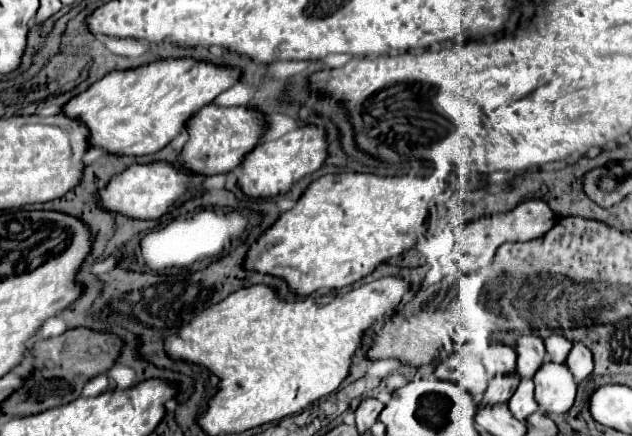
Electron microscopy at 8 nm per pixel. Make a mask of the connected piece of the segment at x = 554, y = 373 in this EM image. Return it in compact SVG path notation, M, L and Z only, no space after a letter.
M545 361L533 375L533 383L535 401L543 413L565 413L571 409L577 383L563 363Z

